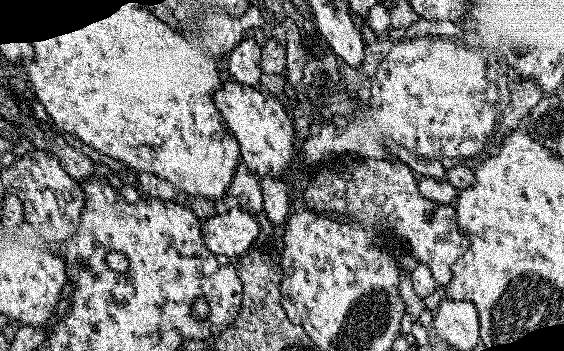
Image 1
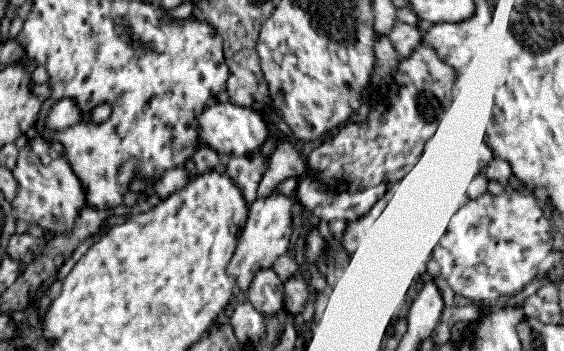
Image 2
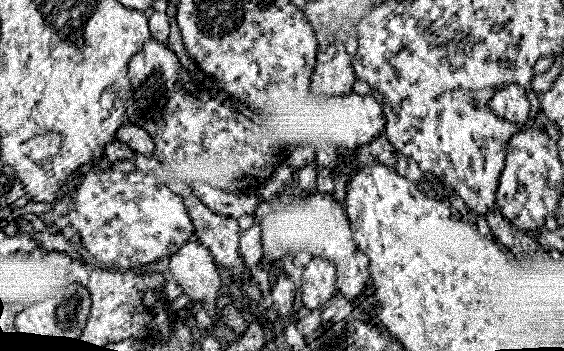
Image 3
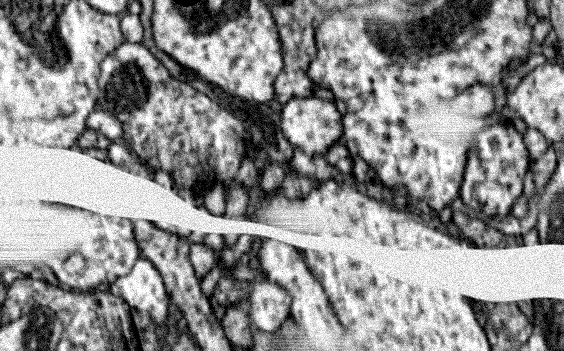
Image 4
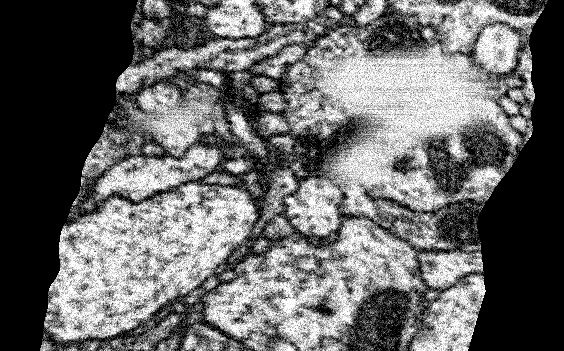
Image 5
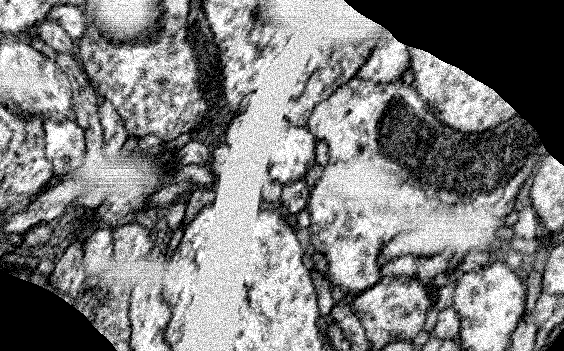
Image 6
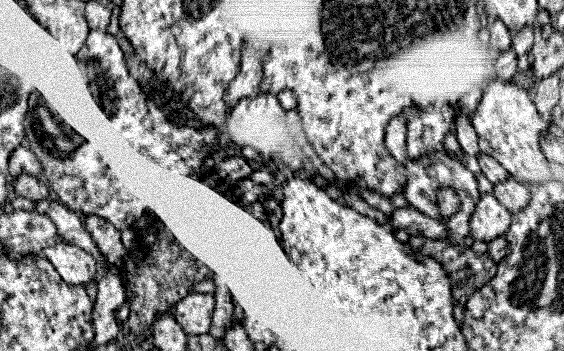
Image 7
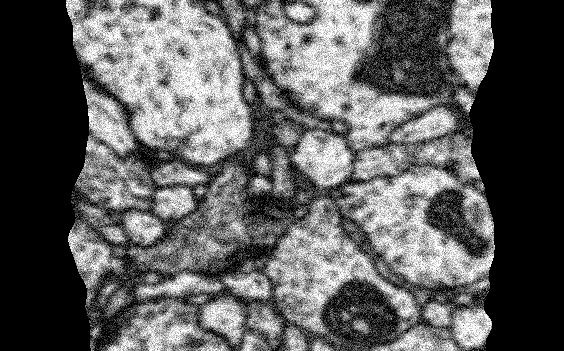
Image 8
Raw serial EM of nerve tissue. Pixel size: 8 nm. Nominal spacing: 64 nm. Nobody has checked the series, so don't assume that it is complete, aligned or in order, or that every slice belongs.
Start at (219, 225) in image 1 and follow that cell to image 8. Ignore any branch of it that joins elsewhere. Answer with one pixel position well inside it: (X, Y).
(326, 161)

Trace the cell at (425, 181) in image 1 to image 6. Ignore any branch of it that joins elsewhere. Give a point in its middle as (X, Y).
(69, 18)

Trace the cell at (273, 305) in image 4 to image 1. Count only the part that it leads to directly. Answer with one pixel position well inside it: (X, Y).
(245, 62)

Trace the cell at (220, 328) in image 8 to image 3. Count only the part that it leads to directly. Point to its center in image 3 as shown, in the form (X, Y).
(192, 267)

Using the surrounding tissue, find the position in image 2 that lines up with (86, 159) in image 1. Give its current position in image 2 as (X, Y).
(101, 220)

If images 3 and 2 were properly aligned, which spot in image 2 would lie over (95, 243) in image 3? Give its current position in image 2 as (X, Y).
(516, 273)

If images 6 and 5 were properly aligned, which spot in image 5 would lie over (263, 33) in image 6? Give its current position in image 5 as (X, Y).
(420, 160)

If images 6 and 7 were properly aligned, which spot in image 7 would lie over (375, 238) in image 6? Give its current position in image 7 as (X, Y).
(376, 133)

